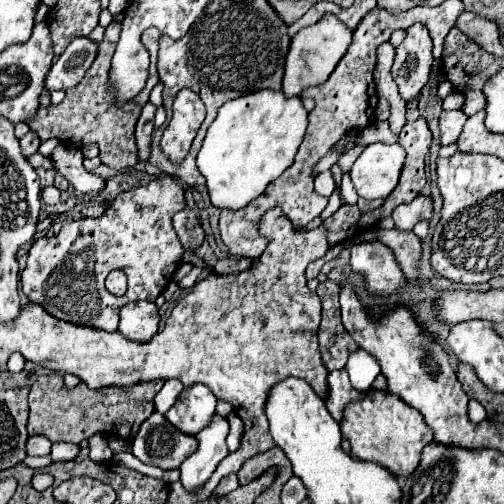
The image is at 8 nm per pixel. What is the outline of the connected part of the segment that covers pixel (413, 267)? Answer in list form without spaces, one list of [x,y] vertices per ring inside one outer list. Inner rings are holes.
[[[398,228],[378,230],[378,240],[384,242],[396,256],[398,266],[404,276],[414,282],[418,274],[418,258],[420,258],[420,238],[414,232],[404,232]]]

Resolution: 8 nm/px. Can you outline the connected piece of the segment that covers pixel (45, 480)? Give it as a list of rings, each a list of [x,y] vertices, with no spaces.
[[[36,473],[31,480],[31,485],[37,491],[42,492],[52,486],[53,482],[54,477],[50,473]]]

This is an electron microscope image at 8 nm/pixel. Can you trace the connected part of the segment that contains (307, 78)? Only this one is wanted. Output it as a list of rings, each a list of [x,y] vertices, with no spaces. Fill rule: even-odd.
[[[324,16],[324,20],[320,20],[320,24],[300,30],[292,38],[292,48],[286,56],[286,72],[284,72],[284,80],[282,80],[284,96],[286,98],[300,96],[300,92],[304,88],[324,84],[324,80],[328,80],[332,70],[344,56],[350,40],[352,40],[352,32],[348,32],[348,28],[344,28],[344,24],[340,24],[340,20],[336,20],[336,16]]]

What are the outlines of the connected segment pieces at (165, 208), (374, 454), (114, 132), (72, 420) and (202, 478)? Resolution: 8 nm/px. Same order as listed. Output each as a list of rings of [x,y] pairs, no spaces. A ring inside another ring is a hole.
[[[164,174],[156,182],[150,182],[140,188],[132,188],[120,192],[114,202],[108,206],[104,216],[100,218],[80,218],[68,222],[60,228],[58,234],[46,238],[38,238],[28,254],[26,268],[22,272],[22,292],[44,310],[48,310],[54,318],[60,318],[78,326],[92,326],[106,332],[118,332],[120,308],[134,300],[154,302],[162,290],[170,284],[176,268],[182,262],[184,248],[172,228],[172,216],[184,208],[184,190],[172,180],[172,176]],[[112,270],[122,270],[128,276],[128,290],[124,296],[114,296],[104,288],[104,280]]]
[[[370,390],[366,398],[350,402],[344,410],[340,430],[350,440],[350,452],[354,458],[384,464],[396,476],[410,476],[420,464],[424,446],[434,442],[432,430],[424,422],[424,416],[412,406],[404,404],[398,396],[392,396],[384,390]]]
[[[112,22],[106,28],[106,36],[98,46],[98,54],[96,60],[92,62],[92,66],[88,68],[86,76],[82,78],[82,82],[70,90],[66,90],[66,98],[58,104],[58,106],[48,106],[48,108],[38,108],[38,114],[30,120],[30,130],[36,132],[40,136],[40,140],[48,140],[48,138],[58,138],[66,144],[72,144],[76,148],[82,148],[86,144],[98,144],[100,148],[100,160],[114,168],[116,172],[128,172],[130,168],[134,168],[138,164],[138,154],[136,154],[136,138],[134,138],[134,126],[138,122],[138,116],[144,108],[144,104],[149,101],[152,88],[158,84],[157,71],[157,55],[159,44],[158,40],[160,32],[156,28],[150,28],[142,35],[141,41],[150,54],[150,76],[143,90],[132,98],[128,104],[124,106],[116,106],[114,104],[115,90],[108,85],[110,60],[116,50],[116,42],[118,42],[118,34],[120,34],[120,24]]]
[[[48,374],[40,376],[30,388],[30,418],[28,434],[46,436],[50,442],[76,442],[89,439],[92,434],[102,432],[106,436],[120,436],[130,442],[136,436],[140,424],[154,412],[154,396],[164,386],[164,380],[136,382],[124,388],[100,388],[92,390],[84,382],[74,388],[66,388],[62,376]]]
[[[214,414],[210,424],[196,434],[198,450],[192,456],[188,456],[180,466],[182,472],[180,482],[188,490],[200,488],[218,468],[220,460],[228,456],[226,436],[228,436],[228,420],[220,414]]]

